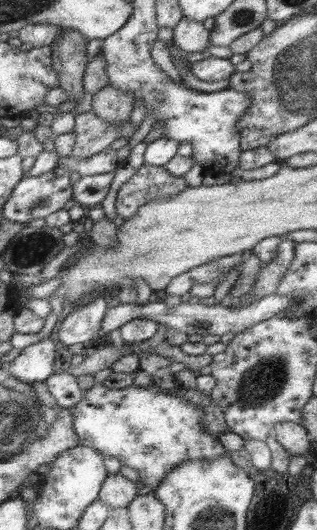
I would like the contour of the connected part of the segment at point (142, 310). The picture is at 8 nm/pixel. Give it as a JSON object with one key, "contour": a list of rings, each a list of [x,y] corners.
{"contour":[[[275,293],[261,296],[261,298],[257,298],[245,305],[237,307],[227,306],[225,302],[222,304],[202,306],[199,303],[191,304],[188,301],[181,301],[179,304],[175,305],[175,307],[167,307],[162,301],[149,301],[141,305],[135,303],[119,303],[117,306],[107,308],[100,326],[100,334],[108,334],[112,330],[120,328],[121,325],[125,324],[125,322],[129,322],[129,320],[133,318],[143,318],[187,335],[198,334],[202,338],[207,335],[217,335],[221,337],[228,332],[238,334],[250,328],[250,326],[267,320],[269,317],[275,316],[277,311],[283,311],[283,309],[291,307],[291,303],[293,303],[291,296],[279,296],[279,294]]]}

